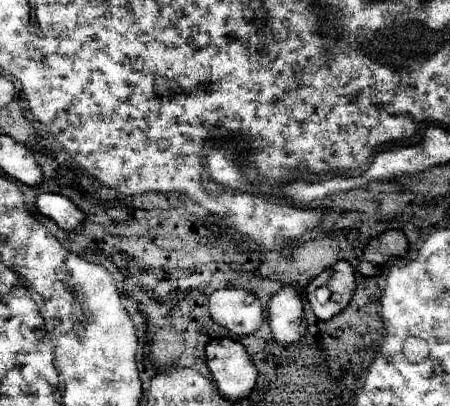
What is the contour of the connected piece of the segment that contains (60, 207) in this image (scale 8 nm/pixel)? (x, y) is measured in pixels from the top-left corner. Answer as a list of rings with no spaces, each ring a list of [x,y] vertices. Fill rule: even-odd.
[[[41,193],[35,205],[41,215],[53,219],[65,231],[73,231],[85,219],[85,215],[63,195]]]

